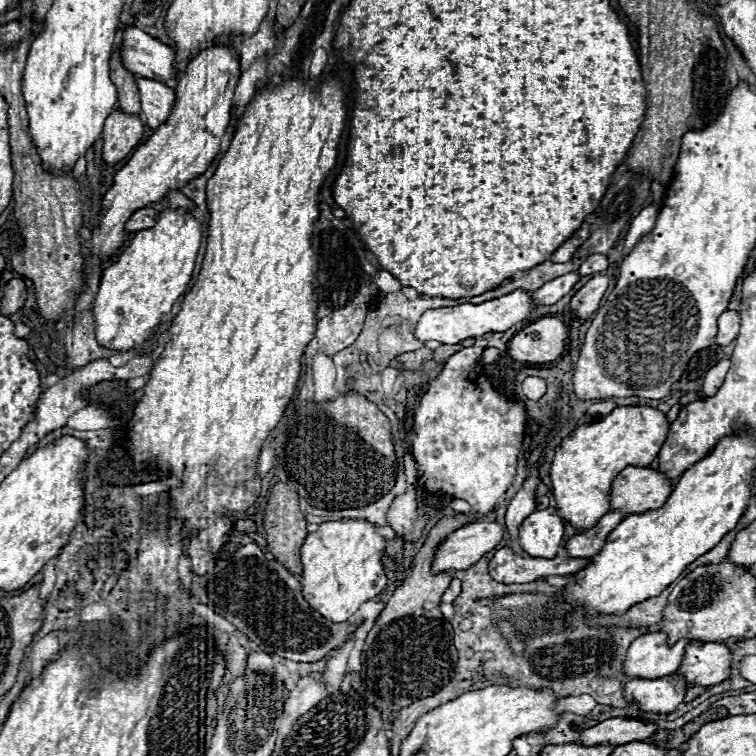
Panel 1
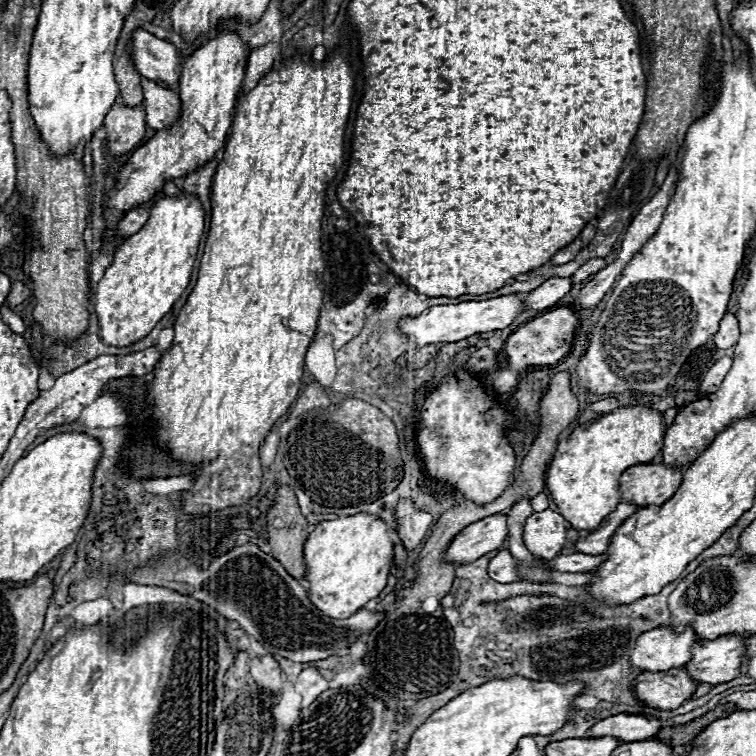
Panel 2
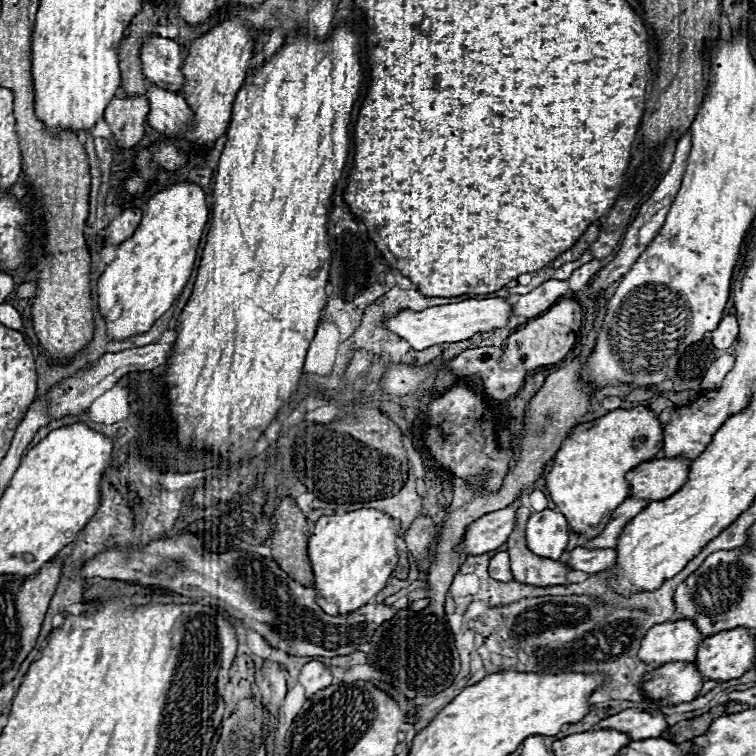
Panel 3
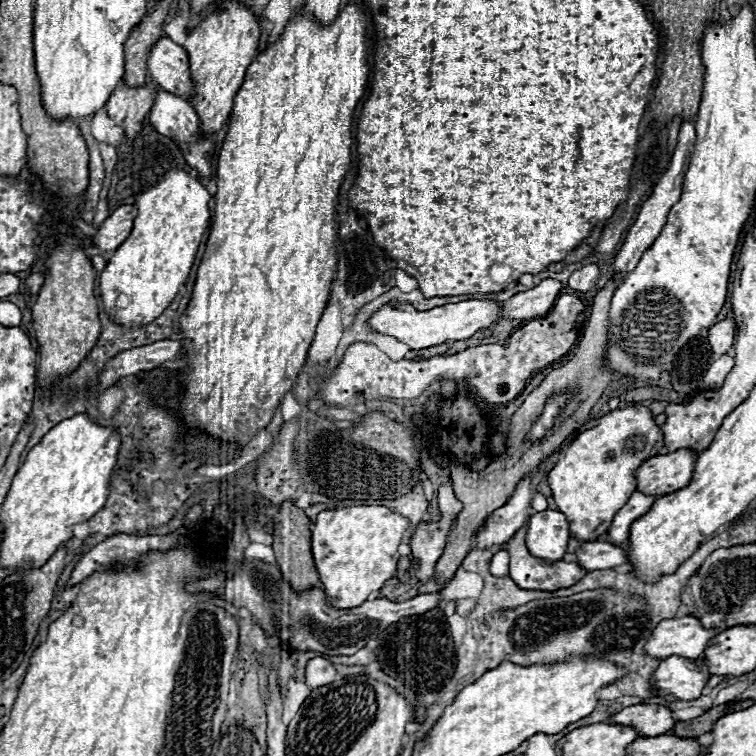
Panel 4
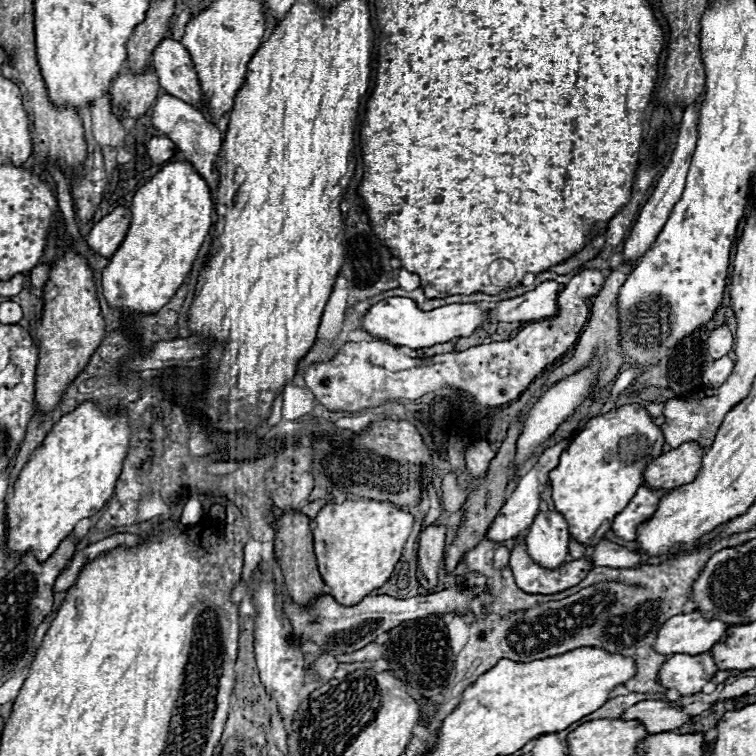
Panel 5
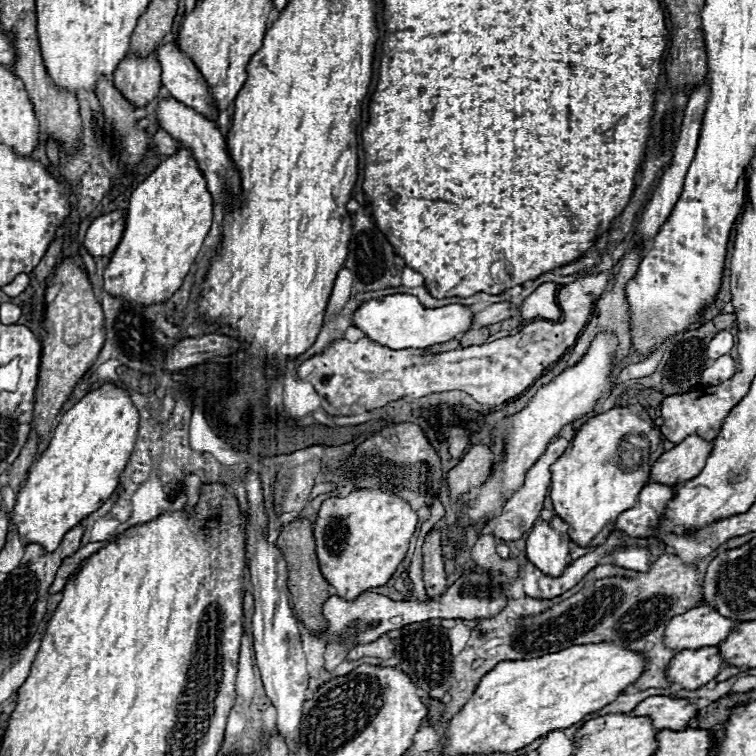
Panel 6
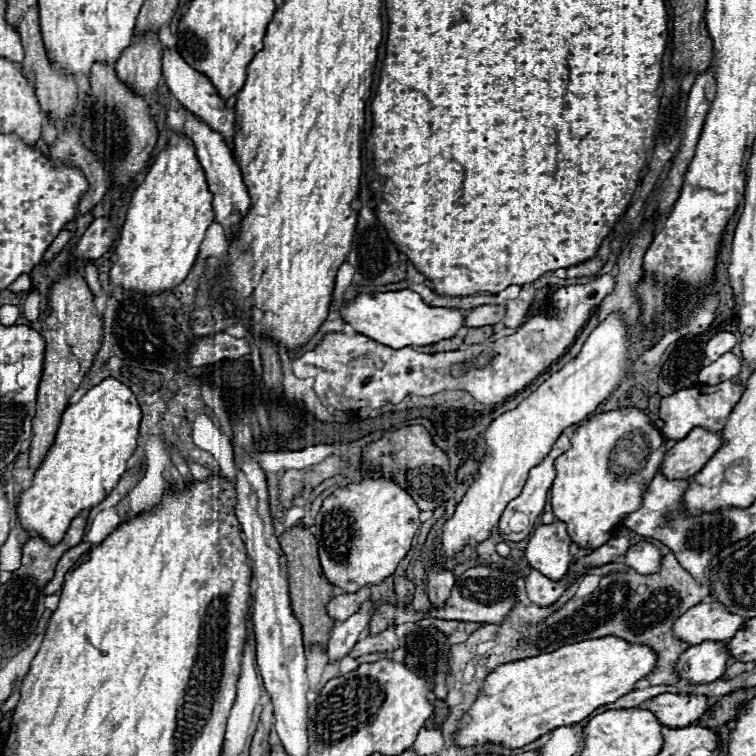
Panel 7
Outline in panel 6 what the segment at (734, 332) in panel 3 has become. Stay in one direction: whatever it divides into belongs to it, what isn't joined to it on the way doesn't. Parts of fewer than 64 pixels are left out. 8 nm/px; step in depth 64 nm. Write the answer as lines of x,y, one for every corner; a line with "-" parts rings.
722,330
710,340
710,344
708,344
708,358
716,360
716,358
728,354
732,350
732,346
734,346
734,336
728,330

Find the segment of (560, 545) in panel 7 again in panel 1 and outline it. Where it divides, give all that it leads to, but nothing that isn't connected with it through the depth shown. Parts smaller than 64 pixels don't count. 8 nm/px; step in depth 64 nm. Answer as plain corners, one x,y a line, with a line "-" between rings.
554,508
536,510
524,518
518,530
518,544
528,556
552,558
562,544
564,520
556,514

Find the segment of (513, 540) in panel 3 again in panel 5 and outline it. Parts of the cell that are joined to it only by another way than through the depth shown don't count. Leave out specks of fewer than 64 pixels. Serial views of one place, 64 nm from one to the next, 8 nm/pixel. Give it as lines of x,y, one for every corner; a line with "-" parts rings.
524,532
516,540
518,542
512,548
512,556
510,556
510,570
516,578
518,588
528,594
562,592
566,588
576,586
592,570
592,564
586,558
580,558
574,562
564,562
560,568
554,568
554,570
542,568
526,554

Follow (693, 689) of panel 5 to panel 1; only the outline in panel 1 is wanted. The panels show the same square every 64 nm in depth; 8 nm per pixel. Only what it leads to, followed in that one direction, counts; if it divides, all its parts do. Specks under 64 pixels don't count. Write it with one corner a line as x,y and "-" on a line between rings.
672,674
658,680
634,678
624,686
622,694
628,704
638,704
638,708
644,712
670,714
678,704
682,704
686,690
688,686
684,684
682,676

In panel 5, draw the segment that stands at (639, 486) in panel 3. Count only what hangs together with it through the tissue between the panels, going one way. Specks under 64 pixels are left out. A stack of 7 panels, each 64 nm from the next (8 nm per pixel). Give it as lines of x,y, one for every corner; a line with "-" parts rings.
686,442
658,458
644,468
644,486
650,490
674,490
690,484
700,470
706,448
696,442

